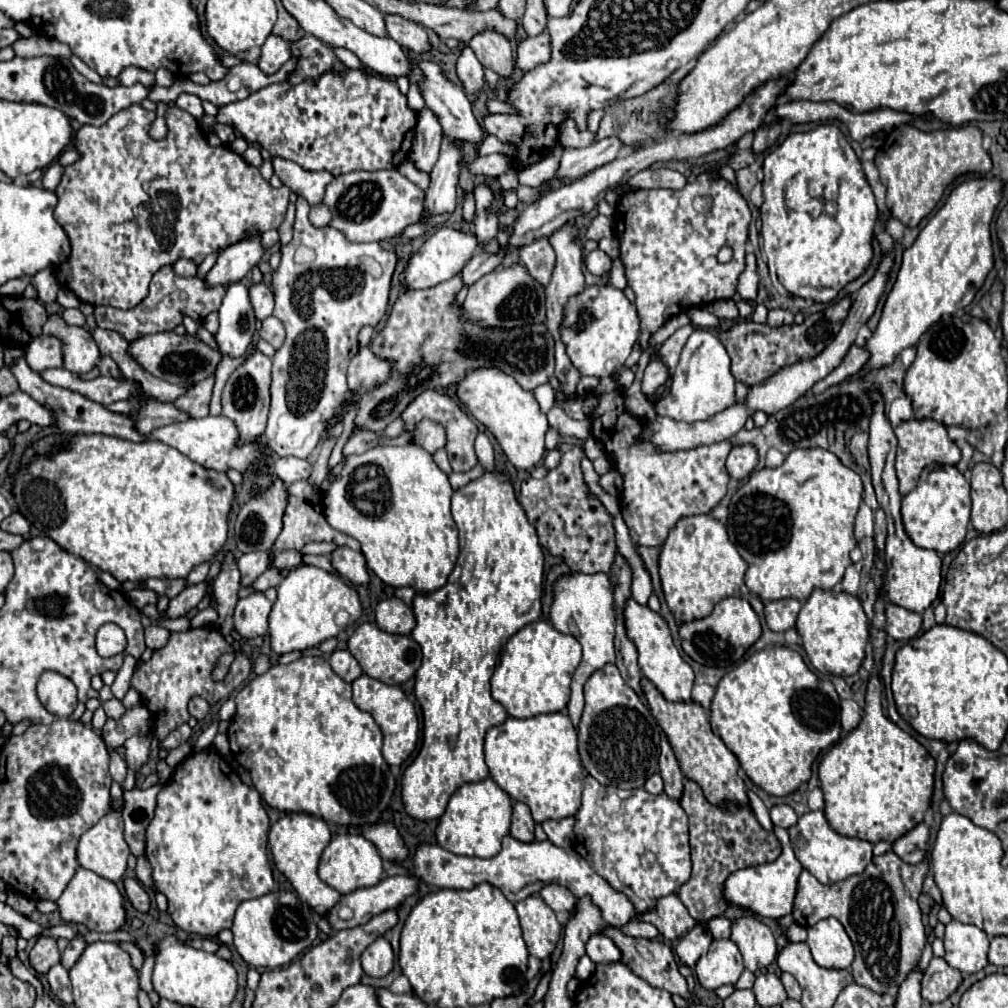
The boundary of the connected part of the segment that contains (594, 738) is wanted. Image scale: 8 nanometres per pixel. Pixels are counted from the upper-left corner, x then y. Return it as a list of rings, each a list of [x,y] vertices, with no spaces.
[[[615,665],[595,671],[585,683],[585,709],[579,721],[579,755],[583,767],[601,785],[637,789],[657,773],[661,727],[641,697],[625,683]]]

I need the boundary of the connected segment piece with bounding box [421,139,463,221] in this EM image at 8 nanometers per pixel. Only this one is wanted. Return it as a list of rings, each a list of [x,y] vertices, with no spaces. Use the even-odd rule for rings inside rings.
[[[443,139],[441,155],[433,171],[429,173],[431,181],[429,181],[429,187],[425,189],[421,221],[427,221],[429,217],[435,217],[441,213],[455,211],[457,183],[461,175],[461,159],[463,159],[463,153],[453,145],[453,139]]]

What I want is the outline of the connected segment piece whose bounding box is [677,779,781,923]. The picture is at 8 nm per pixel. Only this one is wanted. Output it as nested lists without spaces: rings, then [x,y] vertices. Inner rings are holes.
[[[685,779],[685,793],[679,803],[683,811],[689,815],[693,873],[691,879],[681,885],[677,897],[689,909],[693,919],[697,919],[699,923],[707,923],[709,919],[723,915],[727,909],[727,901],[723,899],[723,881],[737,869],[775,861],[781,855],[781,843],[771,831],[765,831],[759,825],[751,807],[737,805],[733,801],[713,805],[703,795],[703,789],[691,779]]]

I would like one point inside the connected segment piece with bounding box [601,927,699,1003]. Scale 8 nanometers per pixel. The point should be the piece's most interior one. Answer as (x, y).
(653, 961)

